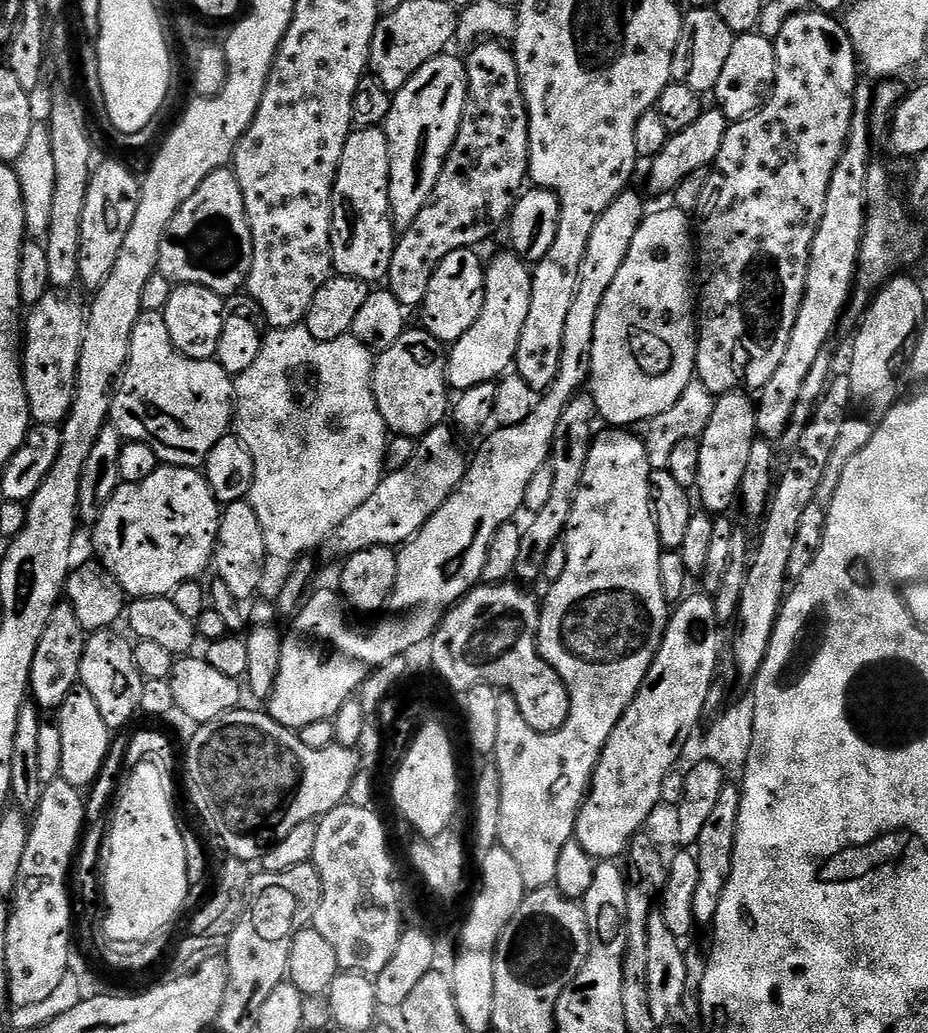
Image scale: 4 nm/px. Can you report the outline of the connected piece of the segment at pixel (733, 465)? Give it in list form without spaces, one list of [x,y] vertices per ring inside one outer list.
[[[743,391],[721,395],[710,417],[710,426],[706,426],[706,430],[698,437],[700,457],[695,491],[700,492],[700,500],[709,513],[724,512],[732,503],[737,503],[742,474],[746,471],[746,461],[750,459],[750,446],[757,436],[753,397]]]

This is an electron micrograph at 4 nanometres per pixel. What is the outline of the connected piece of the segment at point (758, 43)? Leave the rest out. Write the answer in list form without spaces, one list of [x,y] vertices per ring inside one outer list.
[[[759,31],[736,36],[734,46],[726,58],[726,67],[718,78],[714,89],[715,103],[729,122],[745,120],[752,116],[768,99],[776,83],[776,45],[771,39],[761,36]]]

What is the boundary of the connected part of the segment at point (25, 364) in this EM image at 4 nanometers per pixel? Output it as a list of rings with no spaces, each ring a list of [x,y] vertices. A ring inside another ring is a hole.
[[[64,294],[43,296],[31,305],[22,332],[22,367],[24,385],[32,419],[38,424],[59,425],[72,411],[72,399],[76,393],[76,371],[80,361],[80,347],[84,337],[86,312]]]

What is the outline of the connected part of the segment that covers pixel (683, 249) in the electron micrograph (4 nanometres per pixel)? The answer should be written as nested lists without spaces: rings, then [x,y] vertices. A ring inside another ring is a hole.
[[[669,206],[661,212],[649,211],[644,221],[638,226],[638,234],[634,234],[634,242],[630,242],[630,250],[626,254],[626,262],[622,262],[622,270],[610,282],[610,290],[606,290],[606,298],[602,298],[602,306],[598,310],[598,318],[594,322],[594,384],[596,389],[597,409],[602,410],[602,420],[608,426],[639,426],[643,420],[654,418],[658,414],[666,414],[670,406],[685,399],[689,384],[696,376],[696,338],[698,335],[698,308],[694,303],[694,228],[690,223],[689,213],[681,208]]]

